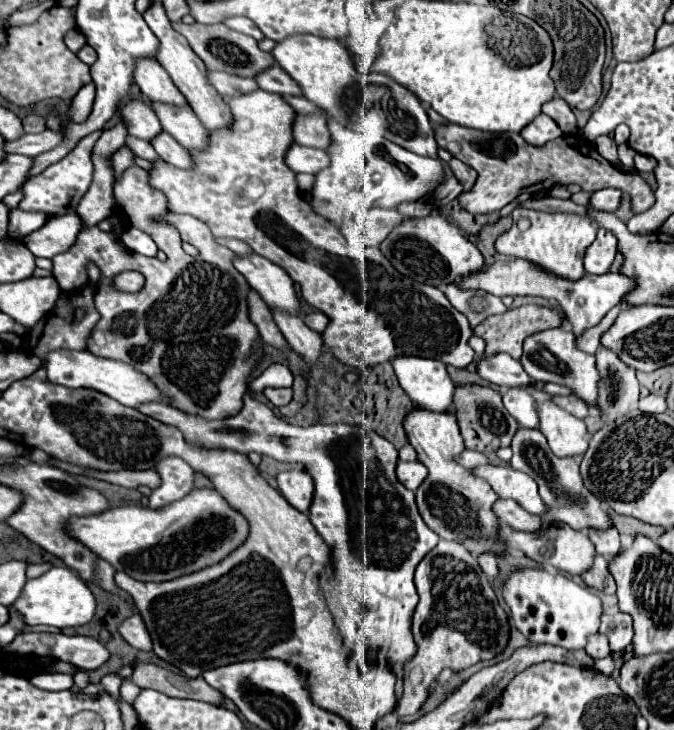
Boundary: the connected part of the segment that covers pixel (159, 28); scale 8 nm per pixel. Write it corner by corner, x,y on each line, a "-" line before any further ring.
154,2
146,12
144,12
144,20
146,24
150,26
150,30
156,34
156,38
160,40
160,48
158,48
158,54
156,54
156,60
164,66
164,70
170,74
172,82
178,86
178,90
186,96
190,108
194,110
194,114
200,118
200,122
210,130
210,132
216,132
216,130
224,130
224,128
230,128
232,126
232,112
228,108
228,104
224,102
224,98
216,92
216,88
208,82
208,70
204,66
204,62
192,52
192,48
188,46
186,38
182,34
178,34
166,12
164,12
164,6
162,2

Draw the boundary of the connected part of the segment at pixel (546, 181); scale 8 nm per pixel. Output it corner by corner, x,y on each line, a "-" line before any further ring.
448,124
436,130
436,142
440,148
448,150
454,158
462,160
466,166
478,172
478,180
474,188
458,196
462,208
466,208
472,214
486,214
500,210
530,186
542,186
544,190
550,190
556,184
564,184
564,186
578,184
584,192
590,194
602,188
618,188
622,192
630,192
636,214
644,212
648,206
654,204
654,192
640,174
630,174
612,166
608,160
604,160
598,154
598,150
590,142
582,140
580,136
564,134
544,146
532,146
526,144
522,136
516,132
492,134
492,132
464,128
458,124

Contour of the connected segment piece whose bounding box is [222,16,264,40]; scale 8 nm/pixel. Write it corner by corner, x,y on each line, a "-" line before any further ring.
230,16
230,18
224,18
222,24
226,24
228,28
236,30
236,32
242,32
242,34
248,34
256,40
262,40
264,34
258,30
258,26
250,20
250,18
244,18
244,16

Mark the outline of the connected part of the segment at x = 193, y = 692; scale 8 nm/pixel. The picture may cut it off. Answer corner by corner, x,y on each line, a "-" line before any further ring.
138,664
128,680
142,688
154,688
174,698
196,698
208,704
222,702
222,696
212,690
202,678
186,678
156,664

